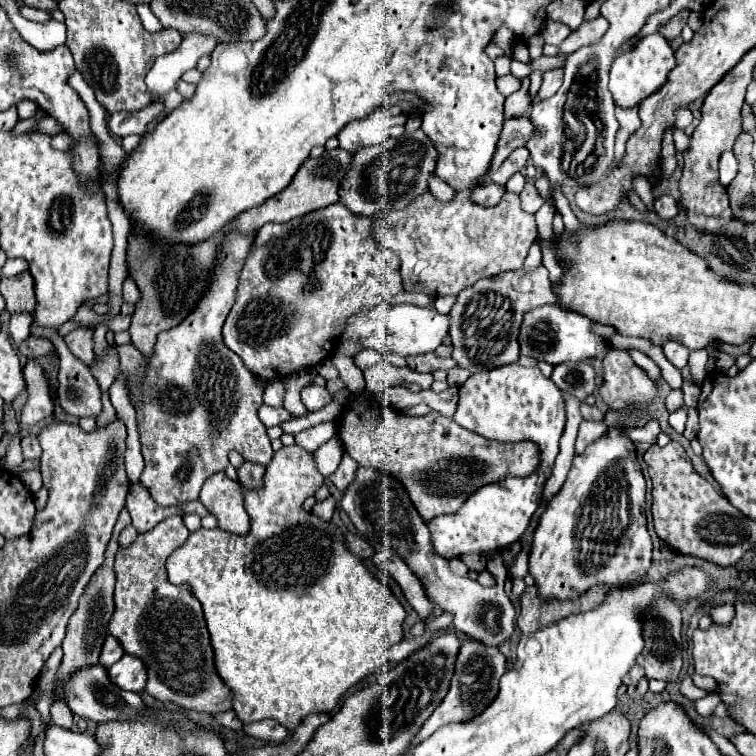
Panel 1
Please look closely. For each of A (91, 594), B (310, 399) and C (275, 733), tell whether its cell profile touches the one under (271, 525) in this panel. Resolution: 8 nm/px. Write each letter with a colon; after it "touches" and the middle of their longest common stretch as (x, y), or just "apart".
A: apart
B: apart
C: touches (270, 718)

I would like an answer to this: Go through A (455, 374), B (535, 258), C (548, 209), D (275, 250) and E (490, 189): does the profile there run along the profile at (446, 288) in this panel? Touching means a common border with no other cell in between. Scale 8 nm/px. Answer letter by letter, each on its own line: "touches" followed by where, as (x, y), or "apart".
A: apart
B: touches (527, 254)
C: touches (536, 226)
D: touches (389, 251)
E: touches (485, 204)

